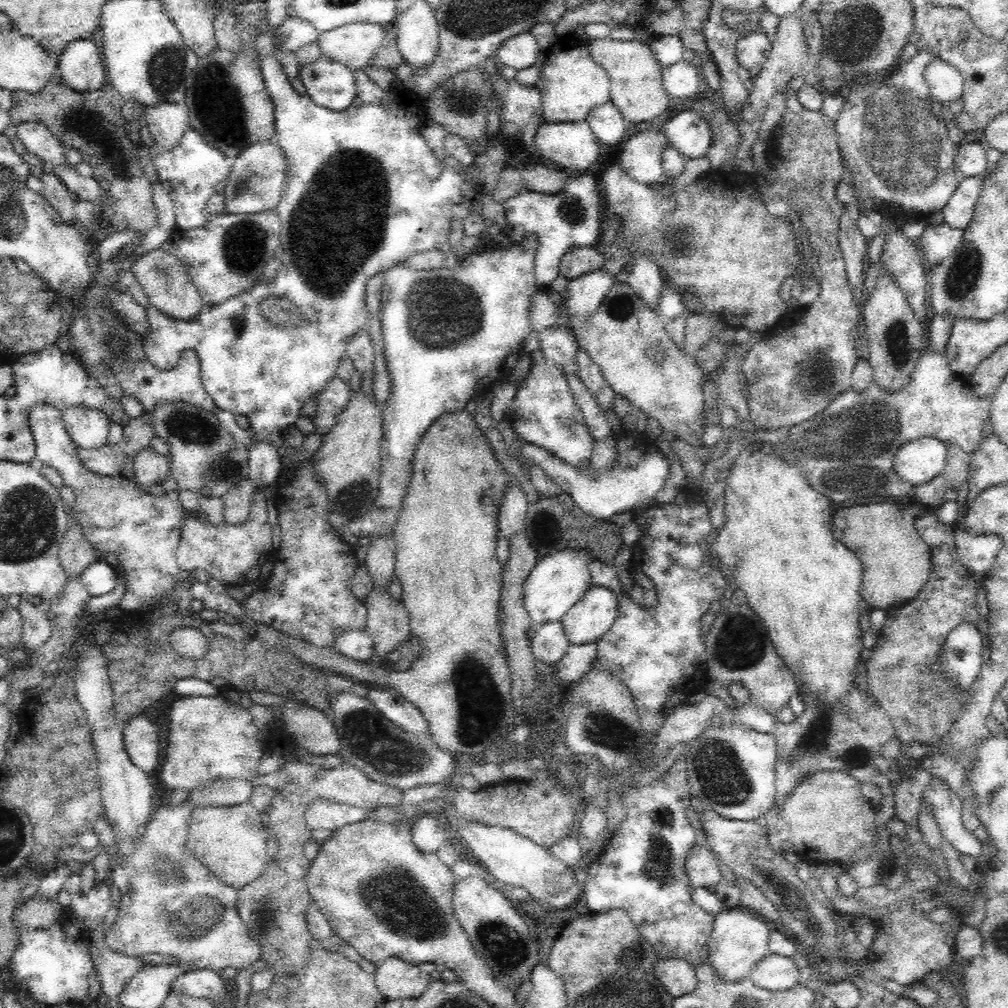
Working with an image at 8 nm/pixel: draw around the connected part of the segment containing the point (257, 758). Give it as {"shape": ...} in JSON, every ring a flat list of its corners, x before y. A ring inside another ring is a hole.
{"shape":[[183,696,172,704,172,710,170,710,170,734,168,734,168,748,166,748,166,758,164,758,164,764,162,764,162,772,160,772,160,788,168,788,168,792,175,789,190,791,207,781,214,781,218,778,249,778,253,781,254,785,262,784,268,786,272,790,278,790,280,787,284,787,285,775,282,772,274,772,272,775,260,775,260,762,262,762,262,740,259,740,258,734,260,734,258,728,252,723,252,715,247,709,245,709,242,703,236,704,229,698,222,698,222,696]]}

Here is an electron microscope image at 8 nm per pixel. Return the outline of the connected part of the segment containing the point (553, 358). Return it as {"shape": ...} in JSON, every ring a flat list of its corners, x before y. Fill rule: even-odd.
{"shape":[[554,327,540,333,540,350,546,359,564,371,566,375,577,374,576,355,579,343,571,328]]}

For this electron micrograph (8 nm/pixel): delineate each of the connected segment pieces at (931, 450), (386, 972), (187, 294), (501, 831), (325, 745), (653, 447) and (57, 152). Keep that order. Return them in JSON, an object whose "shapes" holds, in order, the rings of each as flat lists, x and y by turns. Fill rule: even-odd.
{"shapes":[[[920,437,903,444,894,455,894,470,900,478,919,487,942,474,946,462,946,443]],[[388,957,375,966,375,983,380,994,387,1000,410,999,420,996,431,981,428,973,422,972,418,966,408,964,396,957]],[[162,248,140,256,139,260,133,263,131,272,144,289,150,305,165,316,175,317,176,320,190,320,196,317,204,306,199,291,190,279,188,270,173,254]],[[456,816,456,822,458,822,457,834,460,834,464,842,470,846,479,864,507,890,522,887,530,893,532,900,558,909,570,908,582,897,583,893,572,867,556,859,546,847,510,829,476,824,460,816]],[[290,699,280,706,280,719,285,730,292,734,294,743,312,755,334,755,340,751,340,737,327,712]],[[623,430,617,439,617,459,611,469,606,472,596,471,592,467,578,469,565,463,548,450,528,441,519,440,520,451,524,459,540,467,563,492,569,493,574,504,586,514,597,519,610,519,614,514,636,510,638,502,652,500,656,492,664,488,668,480,670,463,658,449,659,439,652,439,645,431,632,432]],[[20,123,17,126,17,137,23,142,25,150,35,154,44,162,54,165,66,164,64,145,52,135,42,123]]]}

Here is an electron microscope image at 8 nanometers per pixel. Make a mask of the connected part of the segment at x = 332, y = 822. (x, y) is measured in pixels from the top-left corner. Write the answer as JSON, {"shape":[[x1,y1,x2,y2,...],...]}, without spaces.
{"shape":[[312,800,305,813,305,822,309,830,336,831,348,824,373,818,373,812,356,808,348,804,337,804,333,800]]}

